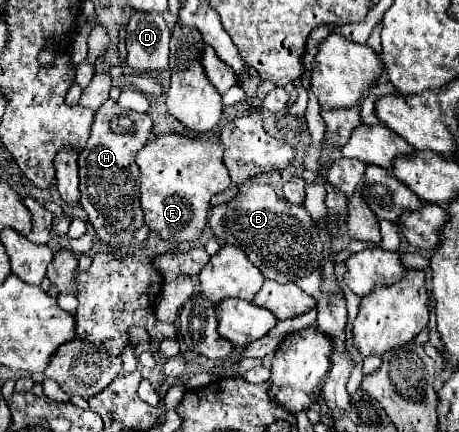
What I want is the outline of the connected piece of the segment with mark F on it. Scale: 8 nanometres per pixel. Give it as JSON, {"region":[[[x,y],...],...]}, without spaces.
{"region":[[[162,134],[150,140],[136,156],[140,166],[140,206],[144,210],[144,222],[152,232],[162,236],[164,240],[176,240],[178,244],[186,244],[188,240],[196,240],[204,226],[208,224],[208,208],[210,198],[226,190],[230,186],[230,176],[222,160],[224,148],[220,138],[188,138],[182,134]]]}

